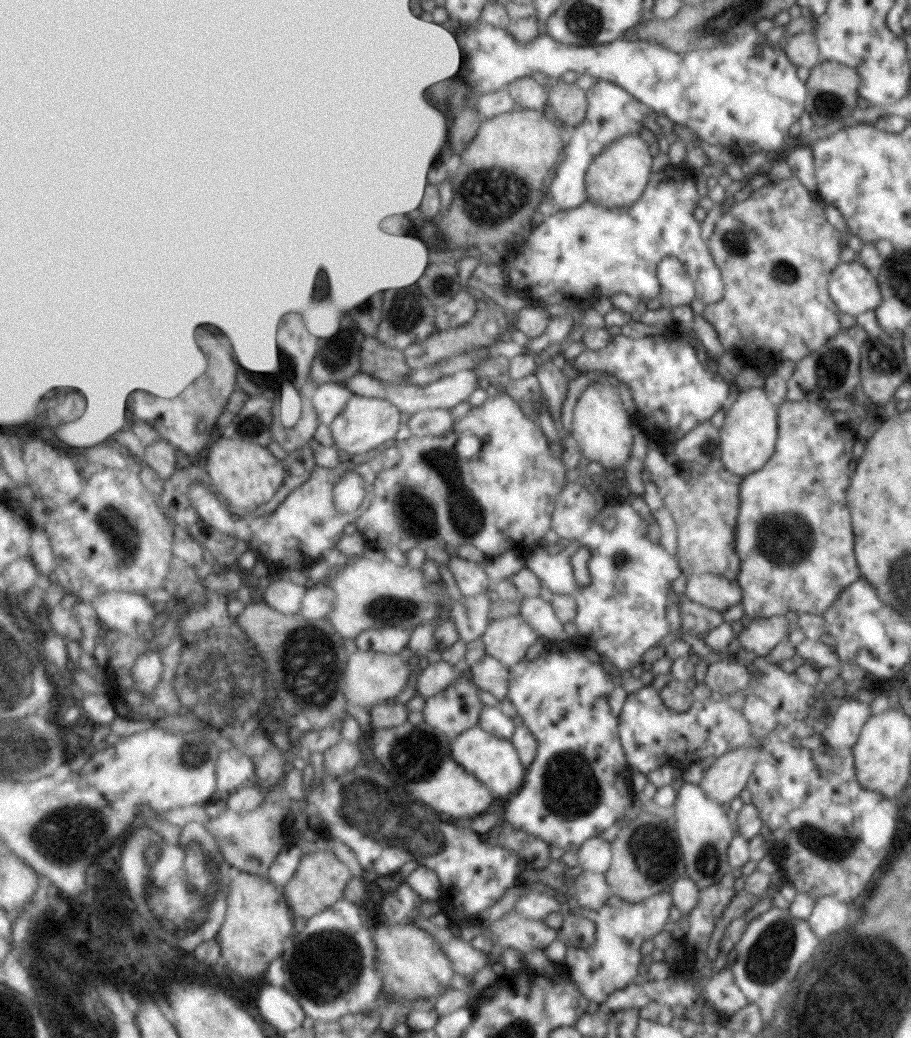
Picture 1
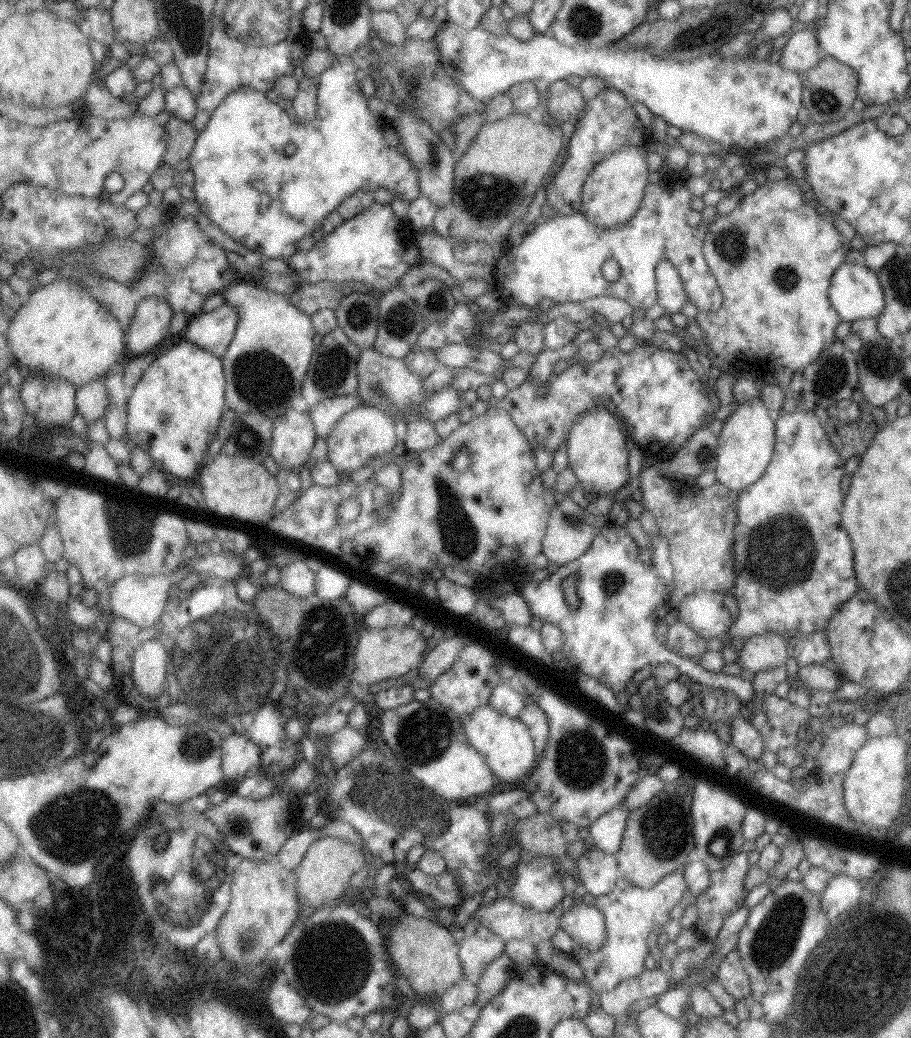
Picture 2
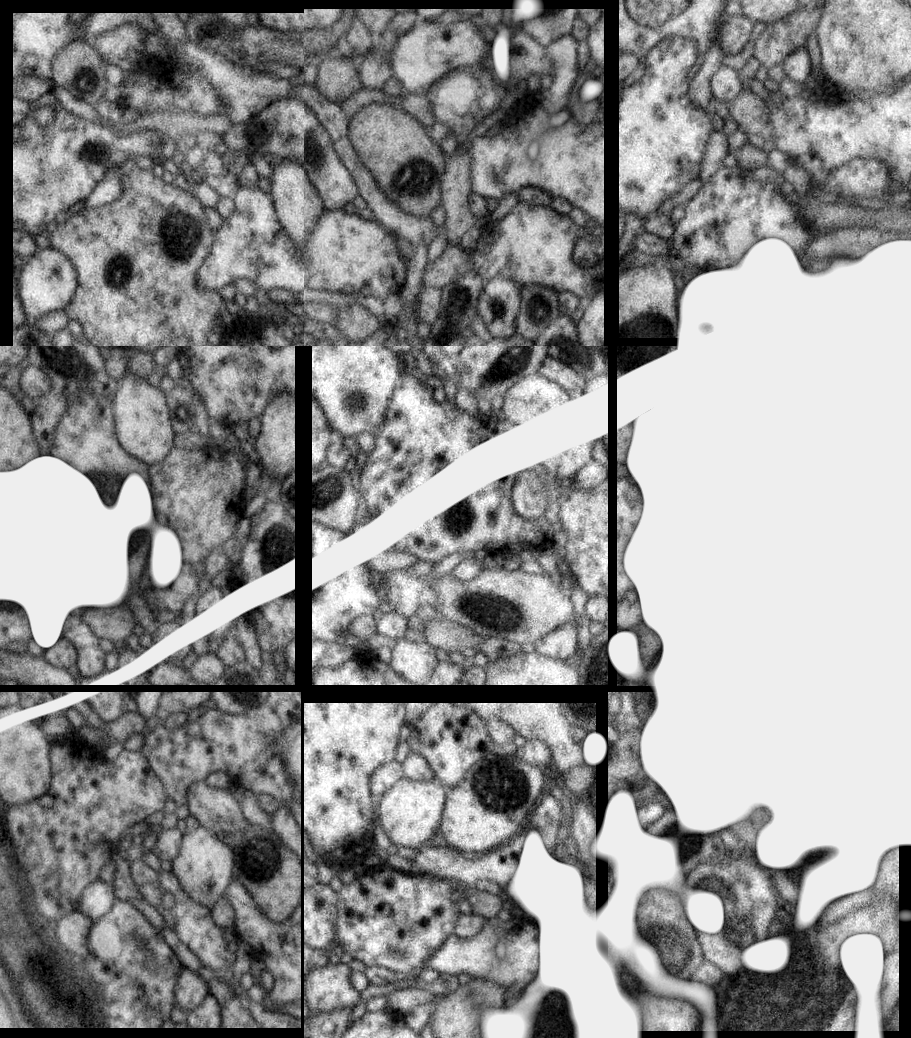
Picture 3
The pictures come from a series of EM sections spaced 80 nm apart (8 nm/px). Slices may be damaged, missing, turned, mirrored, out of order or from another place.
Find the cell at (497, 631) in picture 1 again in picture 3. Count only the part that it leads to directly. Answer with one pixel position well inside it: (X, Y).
(413, 661)

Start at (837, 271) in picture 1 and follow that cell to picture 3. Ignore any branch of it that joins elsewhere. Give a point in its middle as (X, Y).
(46, 281)

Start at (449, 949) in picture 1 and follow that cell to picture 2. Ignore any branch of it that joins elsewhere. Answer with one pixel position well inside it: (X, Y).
(477, 954)

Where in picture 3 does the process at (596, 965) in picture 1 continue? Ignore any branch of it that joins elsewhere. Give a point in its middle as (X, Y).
(284, 949)

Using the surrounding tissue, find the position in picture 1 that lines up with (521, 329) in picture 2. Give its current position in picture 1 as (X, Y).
(526, 317)

